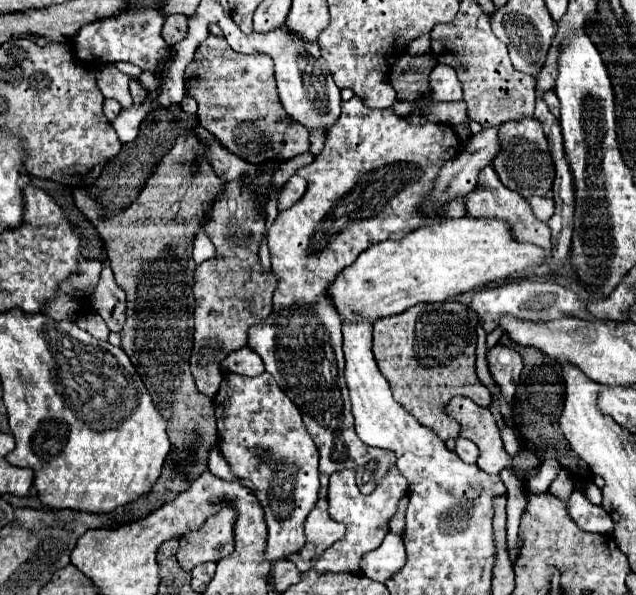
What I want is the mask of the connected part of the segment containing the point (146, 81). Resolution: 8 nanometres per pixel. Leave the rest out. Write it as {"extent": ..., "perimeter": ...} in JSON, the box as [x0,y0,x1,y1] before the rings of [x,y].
{"extent":[137,71,161,91],"perimeter":[[[143,71],[137,81],[139,81],[145,89],[149,89],[149,91],[155,91],[155,89],[159,87],[159,83],[161,83],[159,75],[155,75],[155,73],[151,73],[151,71]]]}

